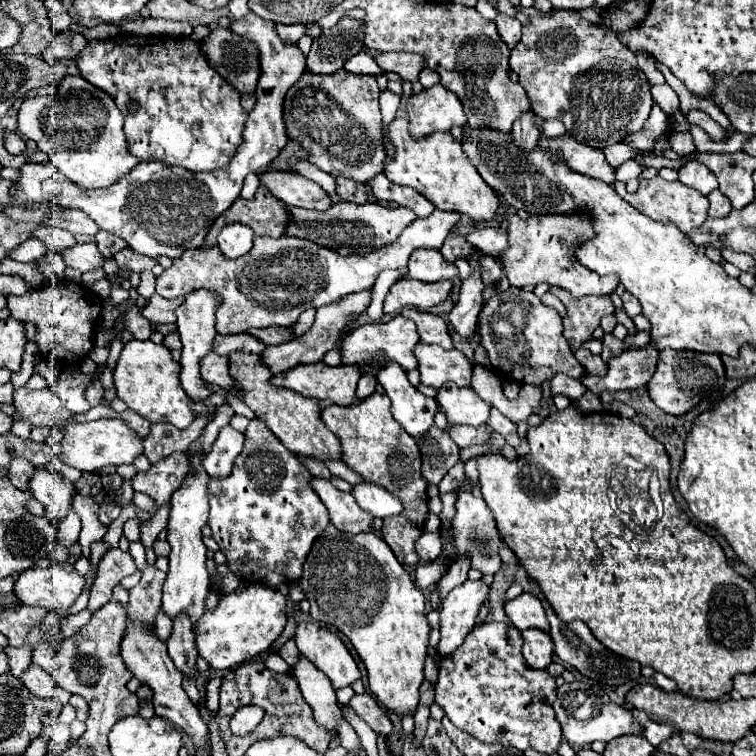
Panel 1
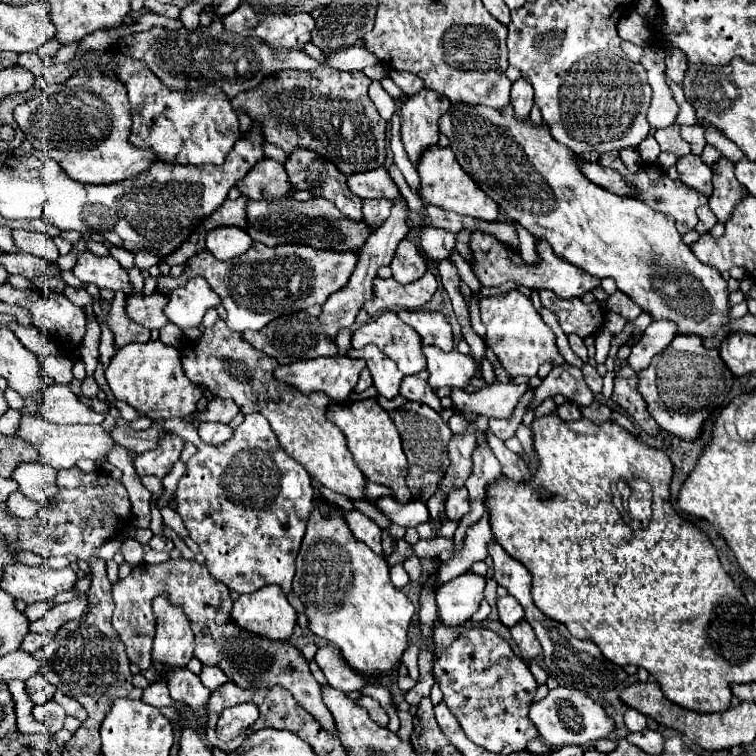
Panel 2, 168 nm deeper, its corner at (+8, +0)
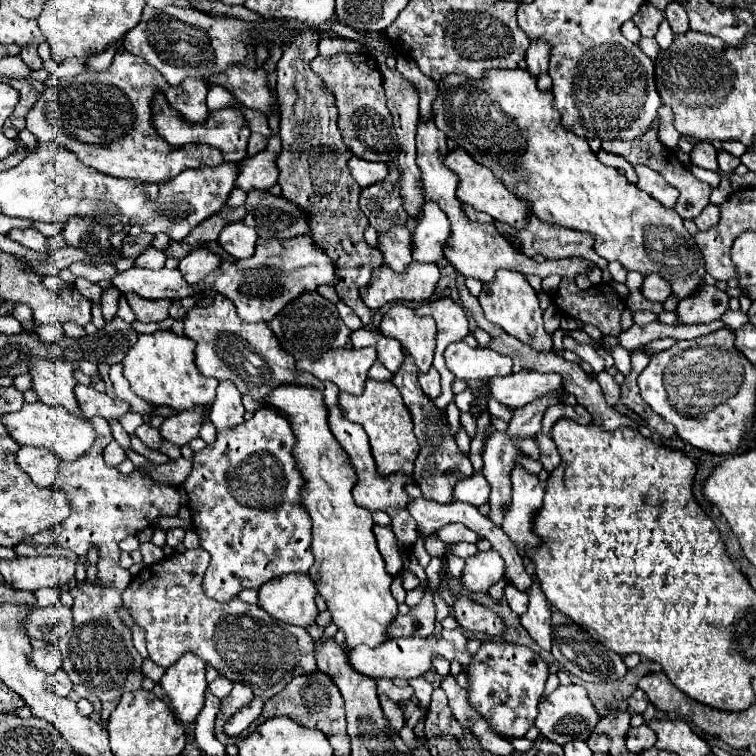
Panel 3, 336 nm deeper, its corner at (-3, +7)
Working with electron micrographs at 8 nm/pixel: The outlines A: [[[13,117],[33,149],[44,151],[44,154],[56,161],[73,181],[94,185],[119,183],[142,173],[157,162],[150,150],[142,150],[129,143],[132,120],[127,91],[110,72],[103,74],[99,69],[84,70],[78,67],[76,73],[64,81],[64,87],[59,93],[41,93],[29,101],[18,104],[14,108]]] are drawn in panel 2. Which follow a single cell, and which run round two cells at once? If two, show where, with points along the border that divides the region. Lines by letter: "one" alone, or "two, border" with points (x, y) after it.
A: one

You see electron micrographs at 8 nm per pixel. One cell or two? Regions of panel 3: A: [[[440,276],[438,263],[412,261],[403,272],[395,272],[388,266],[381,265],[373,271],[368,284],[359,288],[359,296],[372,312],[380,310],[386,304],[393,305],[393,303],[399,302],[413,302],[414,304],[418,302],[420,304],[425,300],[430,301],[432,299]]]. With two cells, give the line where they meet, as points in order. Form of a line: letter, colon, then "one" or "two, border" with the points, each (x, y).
A: one

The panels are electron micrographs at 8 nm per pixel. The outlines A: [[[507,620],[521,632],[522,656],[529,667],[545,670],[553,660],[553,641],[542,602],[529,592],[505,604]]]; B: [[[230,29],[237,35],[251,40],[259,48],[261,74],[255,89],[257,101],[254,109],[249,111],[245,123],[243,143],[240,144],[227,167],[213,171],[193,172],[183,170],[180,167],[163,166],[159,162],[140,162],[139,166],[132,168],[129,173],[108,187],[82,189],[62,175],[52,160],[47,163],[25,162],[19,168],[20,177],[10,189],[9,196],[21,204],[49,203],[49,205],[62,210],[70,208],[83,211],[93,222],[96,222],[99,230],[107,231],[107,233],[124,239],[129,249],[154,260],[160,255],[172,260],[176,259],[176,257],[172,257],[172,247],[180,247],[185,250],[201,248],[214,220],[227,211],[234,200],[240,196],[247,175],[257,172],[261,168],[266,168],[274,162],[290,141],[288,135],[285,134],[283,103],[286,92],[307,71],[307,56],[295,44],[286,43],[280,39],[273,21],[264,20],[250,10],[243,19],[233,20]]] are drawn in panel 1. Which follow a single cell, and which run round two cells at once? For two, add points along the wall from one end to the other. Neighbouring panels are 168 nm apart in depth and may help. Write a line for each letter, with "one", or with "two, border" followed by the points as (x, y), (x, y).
A: two, border (521, 632), (527, 627), (535, 627), (548, 632)
B: one

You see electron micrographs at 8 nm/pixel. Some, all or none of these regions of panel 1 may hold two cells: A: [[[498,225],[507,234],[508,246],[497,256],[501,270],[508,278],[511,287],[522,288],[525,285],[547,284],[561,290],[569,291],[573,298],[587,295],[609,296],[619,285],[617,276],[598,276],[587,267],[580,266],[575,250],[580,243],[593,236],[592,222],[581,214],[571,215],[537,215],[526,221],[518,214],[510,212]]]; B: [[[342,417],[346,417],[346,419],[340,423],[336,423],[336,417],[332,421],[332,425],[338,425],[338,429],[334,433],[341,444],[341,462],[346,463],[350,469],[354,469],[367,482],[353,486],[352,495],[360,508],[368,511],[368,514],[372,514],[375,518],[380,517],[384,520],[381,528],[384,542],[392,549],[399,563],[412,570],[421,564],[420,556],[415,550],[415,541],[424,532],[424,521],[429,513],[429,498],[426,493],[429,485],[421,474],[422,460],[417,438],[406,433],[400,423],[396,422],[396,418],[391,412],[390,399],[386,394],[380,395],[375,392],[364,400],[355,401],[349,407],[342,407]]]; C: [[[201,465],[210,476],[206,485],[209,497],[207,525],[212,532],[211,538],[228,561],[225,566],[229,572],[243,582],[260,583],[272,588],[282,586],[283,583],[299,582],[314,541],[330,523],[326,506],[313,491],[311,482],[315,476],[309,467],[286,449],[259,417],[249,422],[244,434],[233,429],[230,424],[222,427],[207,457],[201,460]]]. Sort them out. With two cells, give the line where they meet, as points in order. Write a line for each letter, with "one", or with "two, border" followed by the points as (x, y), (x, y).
A: one
B: two, border (367, 482), (379, 484), (400, 499), (403, 506), (402, 512), (383, 519)
C: two, border (243, 434), (244, 440), (241, 450), (231, 464), (231, 469), (222, 477), (210, 478)

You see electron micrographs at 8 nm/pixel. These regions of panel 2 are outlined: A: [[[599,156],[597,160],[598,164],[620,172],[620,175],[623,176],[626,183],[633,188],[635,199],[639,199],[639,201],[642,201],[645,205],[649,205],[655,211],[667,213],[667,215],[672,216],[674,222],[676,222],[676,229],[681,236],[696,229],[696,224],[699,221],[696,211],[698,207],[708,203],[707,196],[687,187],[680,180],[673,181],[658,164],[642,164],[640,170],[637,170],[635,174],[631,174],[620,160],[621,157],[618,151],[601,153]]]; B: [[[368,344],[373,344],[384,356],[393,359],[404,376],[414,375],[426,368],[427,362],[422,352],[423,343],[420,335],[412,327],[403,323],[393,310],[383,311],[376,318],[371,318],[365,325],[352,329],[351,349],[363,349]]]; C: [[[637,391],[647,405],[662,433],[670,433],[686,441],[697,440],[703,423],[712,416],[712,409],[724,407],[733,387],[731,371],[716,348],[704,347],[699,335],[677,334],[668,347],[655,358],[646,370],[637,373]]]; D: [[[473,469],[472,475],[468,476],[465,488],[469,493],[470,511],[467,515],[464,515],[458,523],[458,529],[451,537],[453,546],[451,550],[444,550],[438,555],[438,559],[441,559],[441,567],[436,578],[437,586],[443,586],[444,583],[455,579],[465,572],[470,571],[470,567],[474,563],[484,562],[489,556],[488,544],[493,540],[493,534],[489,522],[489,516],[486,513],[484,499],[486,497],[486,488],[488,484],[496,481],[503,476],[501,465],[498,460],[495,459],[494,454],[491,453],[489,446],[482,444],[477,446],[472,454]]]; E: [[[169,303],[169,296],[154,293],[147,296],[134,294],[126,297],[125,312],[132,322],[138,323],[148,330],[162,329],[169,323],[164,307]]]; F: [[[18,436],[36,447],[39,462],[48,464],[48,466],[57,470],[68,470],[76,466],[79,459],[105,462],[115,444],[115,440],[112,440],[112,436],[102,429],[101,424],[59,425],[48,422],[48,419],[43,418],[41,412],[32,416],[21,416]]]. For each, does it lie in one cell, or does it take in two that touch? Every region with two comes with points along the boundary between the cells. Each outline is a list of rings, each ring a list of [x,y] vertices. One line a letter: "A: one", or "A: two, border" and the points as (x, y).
A: one
B: one
C: one
D: two, border (485, 512), (467, 529), (459, 549), (449, 559), (441, 562)
E: one
F: one

